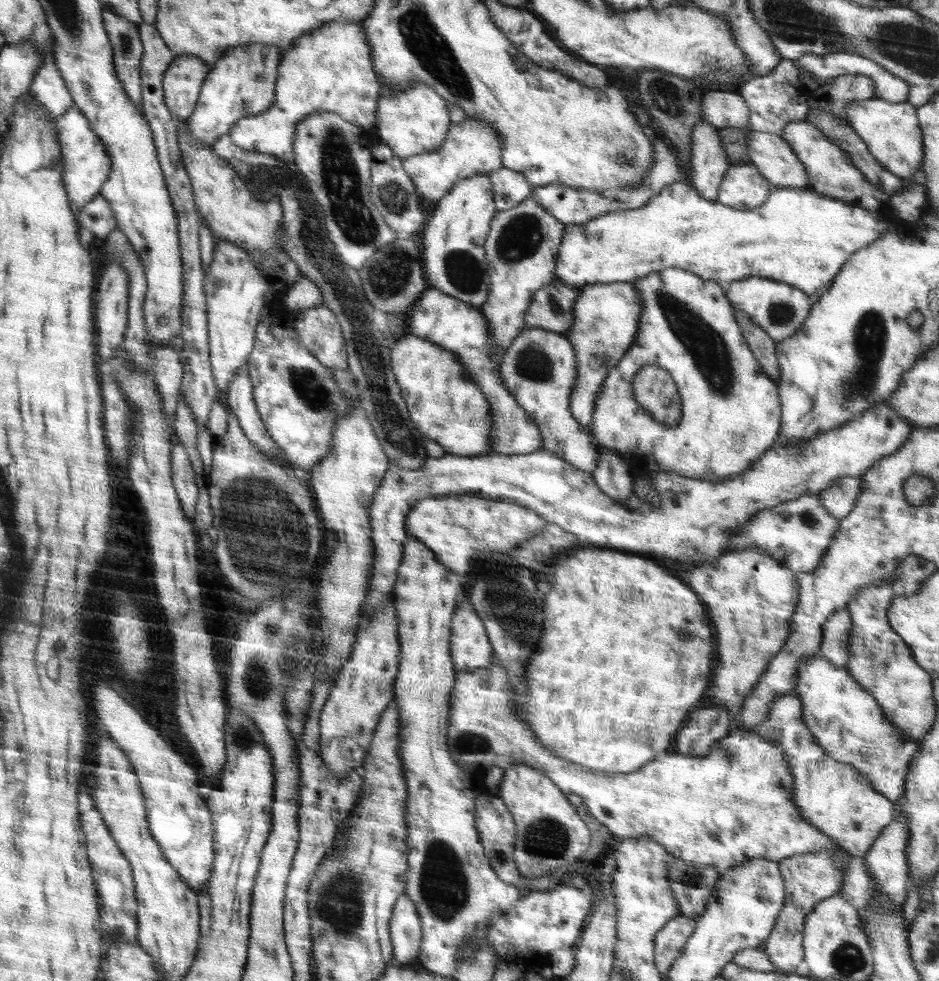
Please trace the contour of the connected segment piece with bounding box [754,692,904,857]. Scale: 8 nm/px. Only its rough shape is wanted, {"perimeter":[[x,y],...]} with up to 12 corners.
{"perimeter":[[780,695],[754,733],[791,767],[801,817],[863,857],[904,799],[828,758],[801,700]]}

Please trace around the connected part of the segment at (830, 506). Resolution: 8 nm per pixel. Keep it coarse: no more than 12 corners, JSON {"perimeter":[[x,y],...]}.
{"perimeter":[[862,476],[838,478],[819,493],[820,503],[842,521],[862,492]]}

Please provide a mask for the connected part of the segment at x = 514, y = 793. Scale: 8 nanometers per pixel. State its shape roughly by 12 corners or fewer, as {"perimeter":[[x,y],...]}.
{"perimeter":[[504,769],[497,794],[515,824],[513,859],[534,880],[590,844],[548,775]]}

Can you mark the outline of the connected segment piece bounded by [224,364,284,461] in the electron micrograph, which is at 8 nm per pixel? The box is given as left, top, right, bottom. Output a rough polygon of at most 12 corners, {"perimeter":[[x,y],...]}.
{"perimeter":[[247,364],[228,385],[224,403],[246,438],[276,461],[282,450],[257,411]]}

